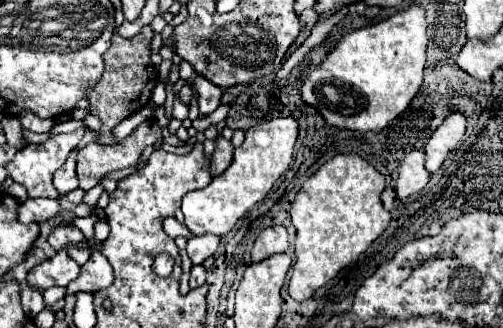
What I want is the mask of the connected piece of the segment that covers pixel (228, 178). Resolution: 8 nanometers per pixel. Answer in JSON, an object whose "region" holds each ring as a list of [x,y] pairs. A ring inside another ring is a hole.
{"region":[[[294,117],[270,119],[266,123],[254,125],[246,131],[244,143],[234,151],[232,165],[226,173],[212,179],[204,189],[190,191],[182,197],[182,213],[186,217],[186,227],[194,235],[226,235],[234,229],[238,219],[246,215],[256,203],[260,203],[274,183],[284,175],[294,159],[294,145],[298,139],[298,123]]]}

